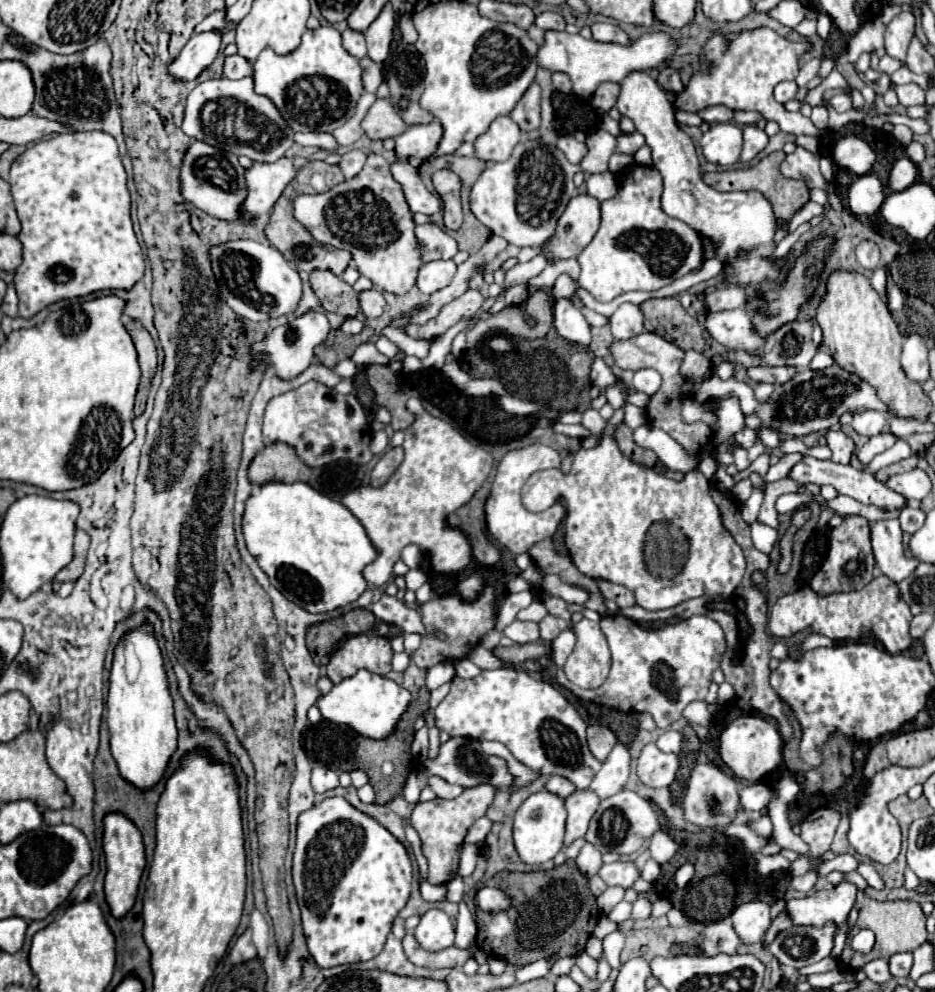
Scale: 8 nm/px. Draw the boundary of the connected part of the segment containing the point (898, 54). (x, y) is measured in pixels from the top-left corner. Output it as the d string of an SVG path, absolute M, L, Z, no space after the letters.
M903 9L897 17L891 19L885 31L885 51L897 61L903 61L907 55L907 47L913 39L915 17L909 9Z

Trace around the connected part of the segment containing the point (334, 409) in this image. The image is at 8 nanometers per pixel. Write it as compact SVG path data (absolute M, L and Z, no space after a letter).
M307 381L299 389L293 389L283 395L273 397L265 409L263 437L267 443L283 441L283 443L291 445L307 467L321 467L321 465L327 465L327 463L333 463L339 459L347 459L351 463L363 465L363 463L369 463L373 457L373 453L369 449L371 427L367 423L367 415L365 415L361 403L357 401L357 397L355 395L341 395L335 389L329 389L327 385L323 385L319 381Z

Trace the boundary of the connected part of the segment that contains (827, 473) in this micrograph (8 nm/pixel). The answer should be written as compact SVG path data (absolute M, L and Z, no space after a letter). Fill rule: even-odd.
M803 457L801 463L797 463L789 477L797 483L817 483L817 485L833 485L841 495L849 495L853 499L857 499L859 503L865 503L865 505L875 505L879 509L885 509L885 511L895 511L895 509L903 509L907 505L907 499L895 491L891 491L889 487L885 487L881 481L875 479L875 475L871 473L865 473L861 469L855 469L851 465L837 465L833 461L819 461L815 457Z

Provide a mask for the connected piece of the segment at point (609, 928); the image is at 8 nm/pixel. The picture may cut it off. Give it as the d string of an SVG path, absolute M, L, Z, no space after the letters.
M601 917L599 919L599 923L595 925L595 929L593 929L593 935L595 937L599 937L599 939L603 939L605 935L609 935L609 933L613 933L613 931L617 931L617 923L613 923L609 917Z

